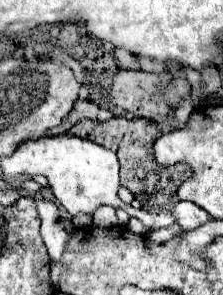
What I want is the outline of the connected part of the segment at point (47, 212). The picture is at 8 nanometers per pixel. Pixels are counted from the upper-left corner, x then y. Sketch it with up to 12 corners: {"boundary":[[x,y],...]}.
{"boundary":[[37,199],[43,243],[51,263],[65,251],[75,227],[55,203]]}

